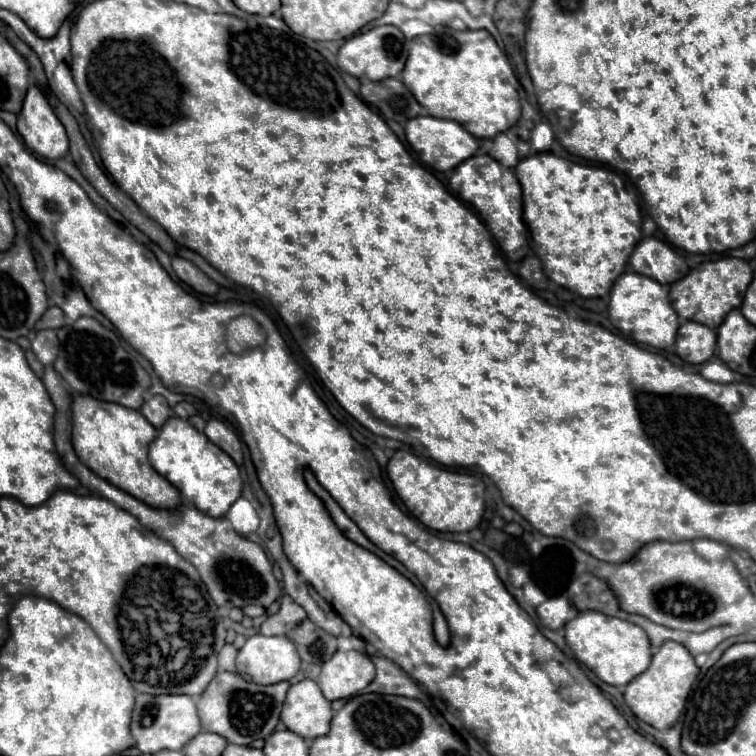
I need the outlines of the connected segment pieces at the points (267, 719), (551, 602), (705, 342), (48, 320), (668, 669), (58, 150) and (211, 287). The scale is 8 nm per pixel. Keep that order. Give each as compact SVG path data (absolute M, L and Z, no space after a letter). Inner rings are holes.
M220 671L212 679L212 685L208 685L208 689L198 699L198 717L202 721L202 729L218 733L236 745L250 745L256 739L266 739L274 733L280 721L280 711L288 689L290 683L286 681L264 687L252 681L244 681L236 673Z
M566 595L552 597L540 607L536 607L536 613L540 617L540 623L548 629L562 629L568 621L572 621L578 615L578 609L570 603Z
M686 321L684 325L680 325L676 337L676 353L684 361L692 365L706 363L714 355L714 347L716 333L706 325L700 325L696 321Z
M50 307L36 323L36 329L60 329L64 325L64 313L60 307Z
M666 641L652 657L652 665L638 677L634 677L628 685L626 685L626 691L624 691L624 699L626 699L626 705L632 709L632 713L642 719L644 723L652 725L654 729L670 729L684 705L686 705L686 699L688 699L688 693L692 689L692 683L696 681L700 669L698 665L694 663L694 657L688 653L688 649L680 643L674 643L674 641Z
M36 85L28 87L22 111L18 113L18 133L34 153L46 159L56 159L68 153L64 125Z
M172 257L172 267L178 275L180 281L184 281L186 285L190 285L194 291L202 293L202 295L216 295L218 293L218 285L206 277L196 265L192 265L188 259L184 257Z

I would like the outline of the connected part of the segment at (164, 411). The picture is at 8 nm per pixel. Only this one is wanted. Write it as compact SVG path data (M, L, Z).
M152 395L152 397L148 397L148 399L144 401L140 413L142 413L156 429L160 429L160 427L164 425L164 421L168 421L168 417L170 417L170 405L168 405L168 401L166 401L162 395Z

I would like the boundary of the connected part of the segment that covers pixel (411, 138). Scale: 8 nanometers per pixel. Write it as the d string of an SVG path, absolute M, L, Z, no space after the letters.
M430 115L414 117L412 121L408 121L405 135L411 150L418 153L420 161L426 163L428 167L432 167L434 171L450 171L478 151L478 139L474 135L470 135L460 123L430 117Z

